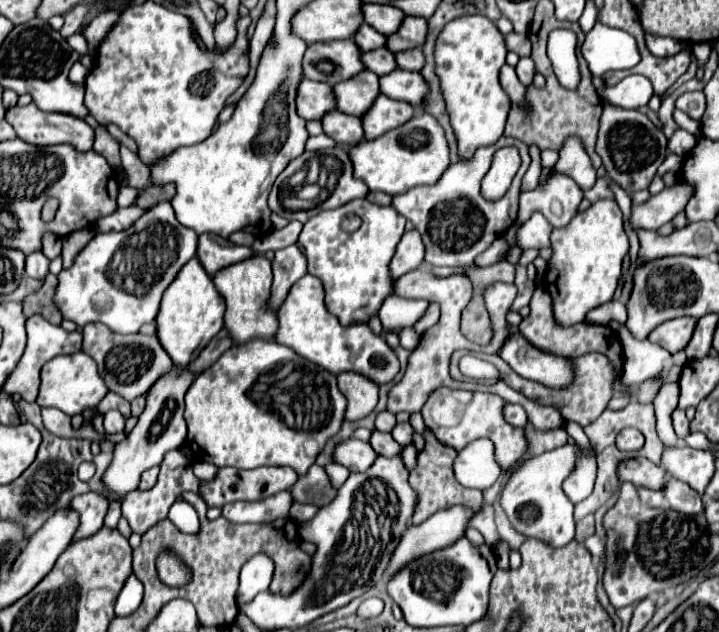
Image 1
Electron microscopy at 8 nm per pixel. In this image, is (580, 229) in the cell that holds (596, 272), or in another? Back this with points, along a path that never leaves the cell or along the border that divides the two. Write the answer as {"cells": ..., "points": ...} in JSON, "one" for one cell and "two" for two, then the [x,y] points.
{"cells":"one","points":[[601,260]]}

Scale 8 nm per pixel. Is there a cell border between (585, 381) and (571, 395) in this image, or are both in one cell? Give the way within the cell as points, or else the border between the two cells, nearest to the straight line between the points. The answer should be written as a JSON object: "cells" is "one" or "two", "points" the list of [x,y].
{"cells":"one","points":[[578,386]]}

